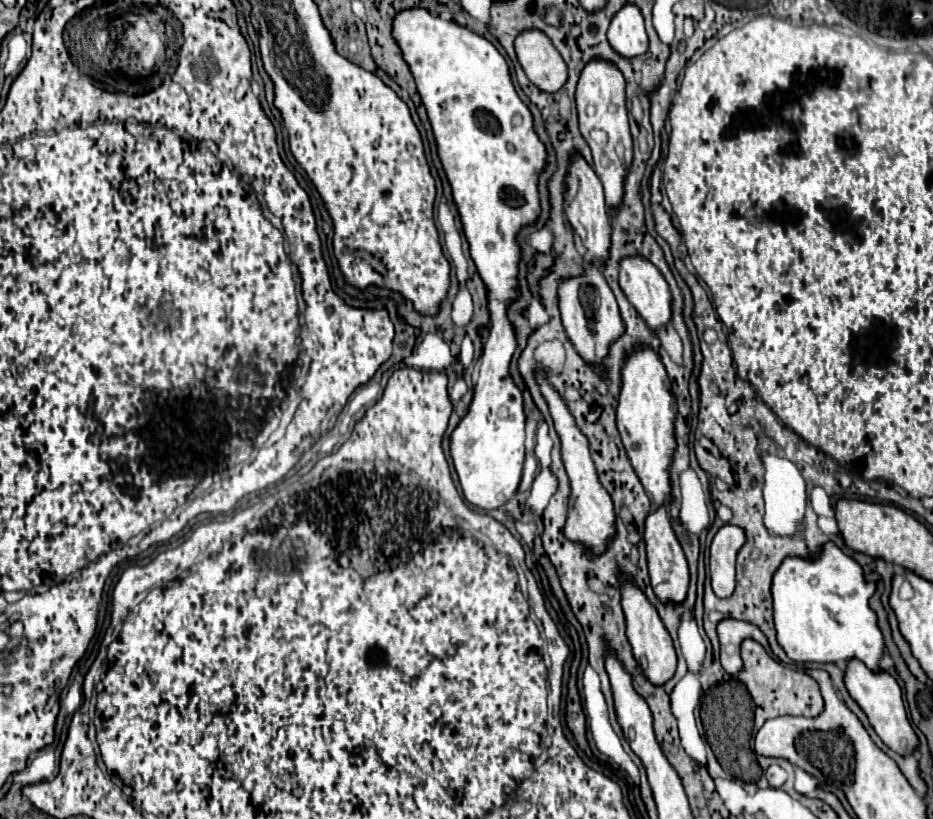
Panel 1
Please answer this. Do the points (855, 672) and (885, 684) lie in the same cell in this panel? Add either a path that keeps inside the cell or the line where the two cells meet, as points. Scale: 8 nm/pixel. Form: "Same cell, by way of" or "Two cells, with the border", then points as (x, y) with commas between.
Same cell, by way of (870, 682)

